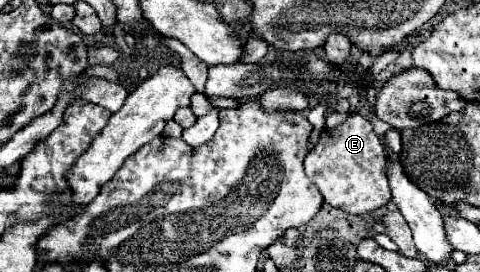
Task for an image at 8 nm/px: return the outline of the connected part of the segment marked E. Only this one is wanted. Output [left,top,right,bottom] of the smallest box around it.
[305,111,389,215]

